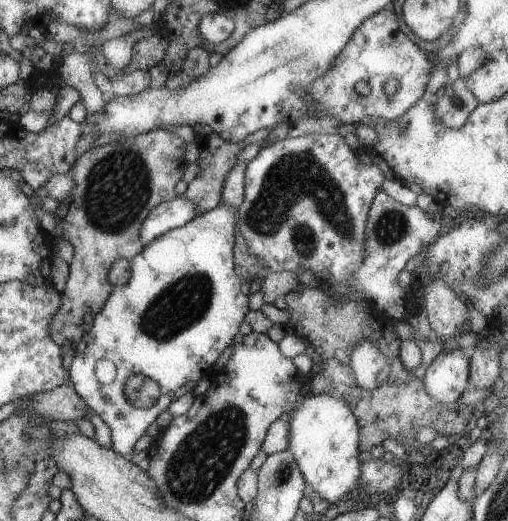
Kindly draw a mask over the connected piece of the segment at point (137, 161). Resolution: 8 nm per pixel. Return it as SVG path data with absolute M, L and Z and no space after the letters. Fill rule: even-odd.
M157 129L136 137L121 136L120 139L111 141L107 145L85 151L76 159L71 169L73 191L51 213L55 219L55 227L50 237L66 240L74 249L67 286L61 294L63 305L57 311L57 315L51 319L53 323L49 325L51 329L49 335L55 343L61 346L61 349L67 344L70 344L72 349L76 349L76 345L81 343L85 333L90 331L95 315L101 311L113 292L114 286L109 283L108 277L113 263L122 258L130 261L145 249L145 245L141 243L141 225L147 219L147 215L157 205L178 197L175 187L188 165L183 159L185 145L177 134Z

